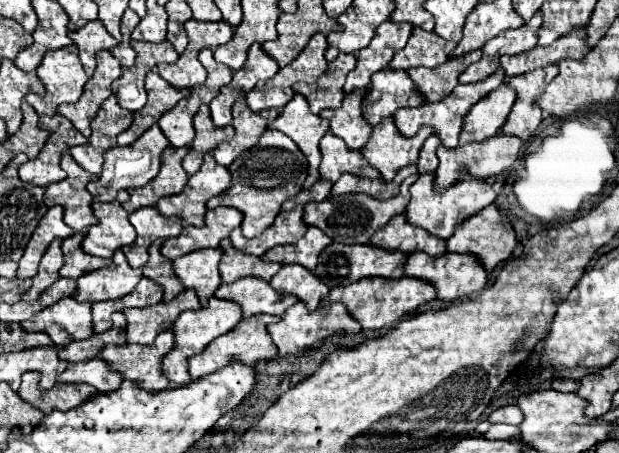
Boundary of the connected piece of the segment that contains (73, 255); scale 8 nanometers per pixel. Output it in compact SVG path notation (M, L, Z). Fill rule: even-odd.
M85 231L81 233L75 233L71 237L67 237L63 241L63 255L65 255L65 265L61 267L59 275L61 277L71 277L71 279L77 279L89 271L95 271L95 269L101 269L101 267L109 267L111 265L111 259L99 259L99 257L93 257L93 255L87 255L83 249L81 249L81 241L85 237Z

